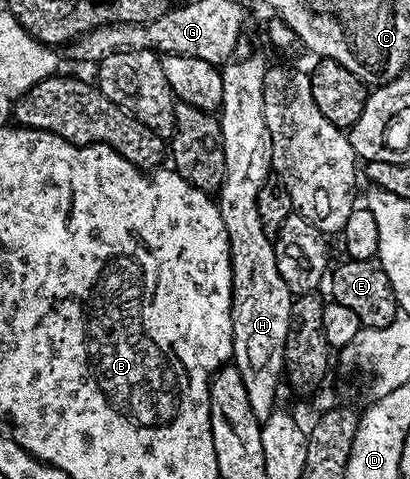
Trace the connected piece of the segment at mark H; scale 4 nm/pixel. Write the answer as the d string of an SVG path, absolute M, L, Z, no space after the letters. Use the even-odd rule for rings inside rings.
M258 59L238 60L227 62L221 68L224 95L221 96L222 106L219 109L218 118L224 147L225 179L222 181L222 188L218 191L217 206L221 219L224 221L225 230L228 232L233 273L232 364L240 373L253 415L261 423L266 421L268 415L273 413L276 407L274 401L278 381L280 385L285 368L285 348L294 294L280 276L279 268L276 266L274 244L264 235L257 209L258 191L269 180L272 173L271 137L268 135L263 109L263 76L266 74L267 66Z

